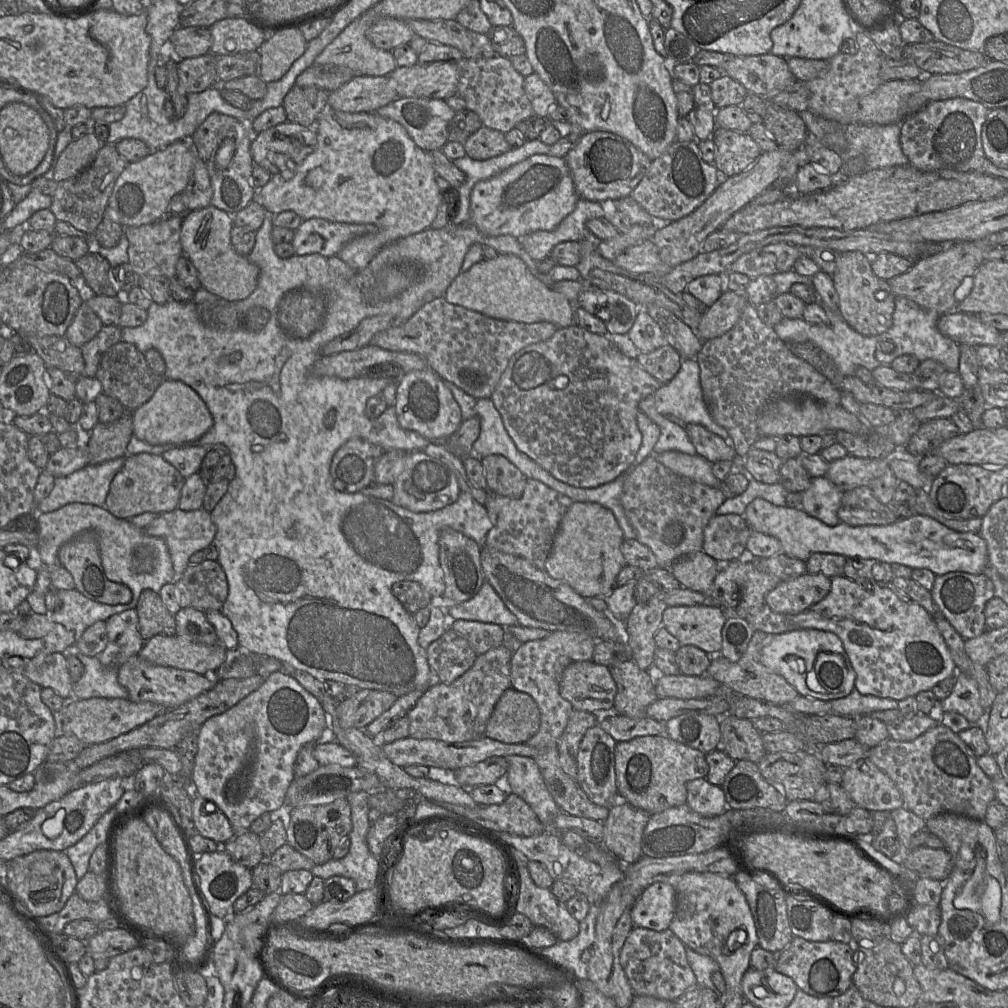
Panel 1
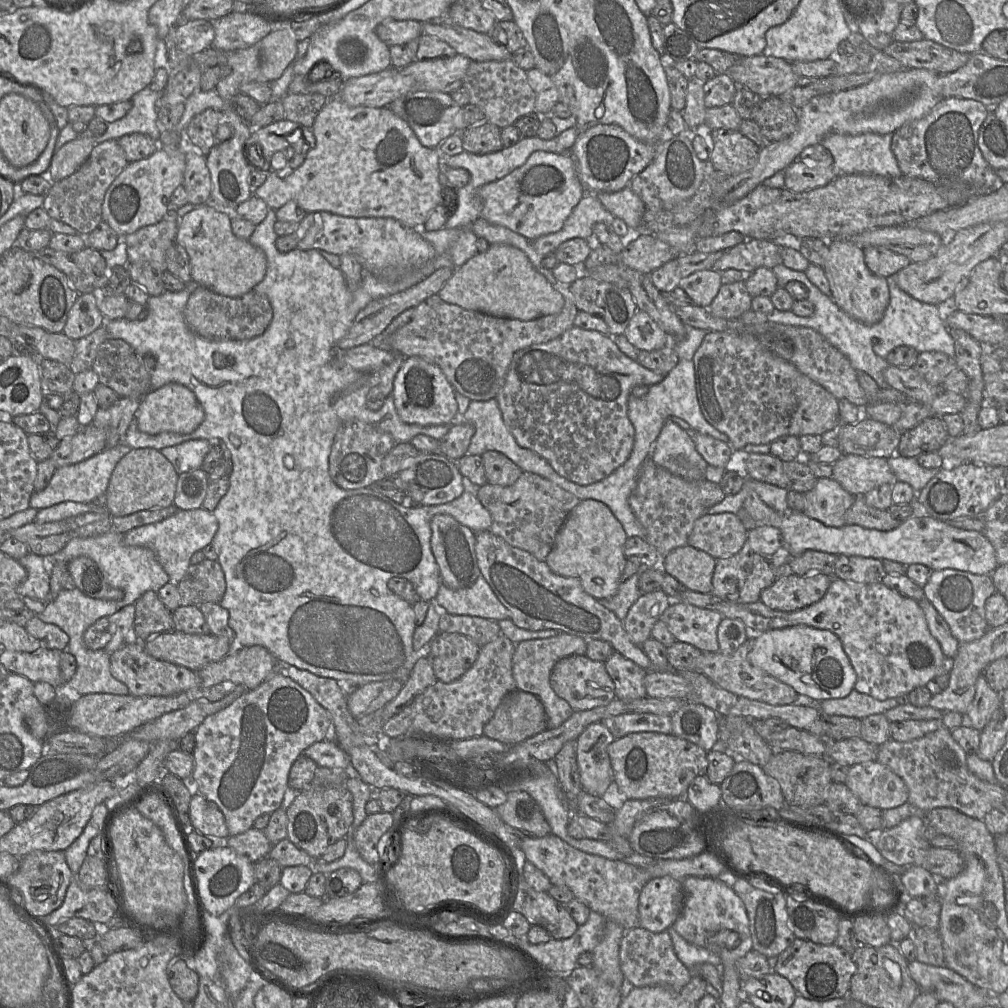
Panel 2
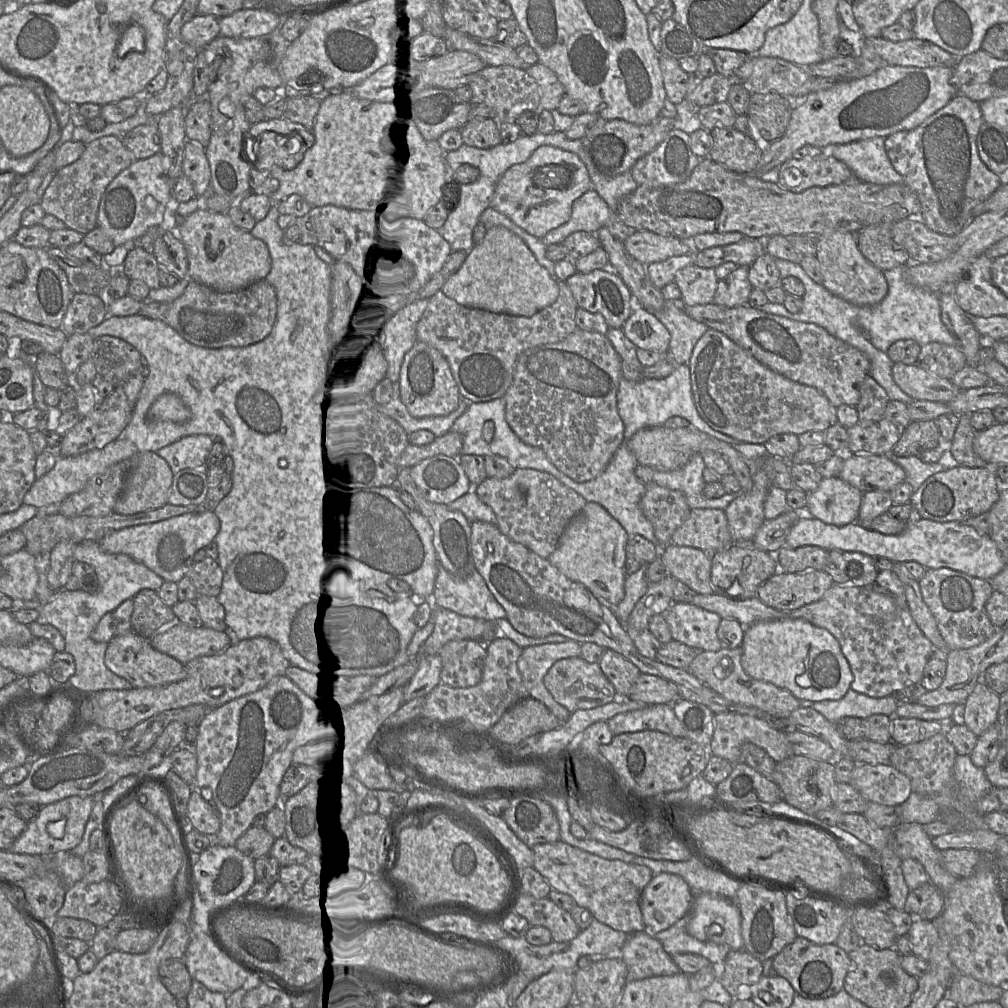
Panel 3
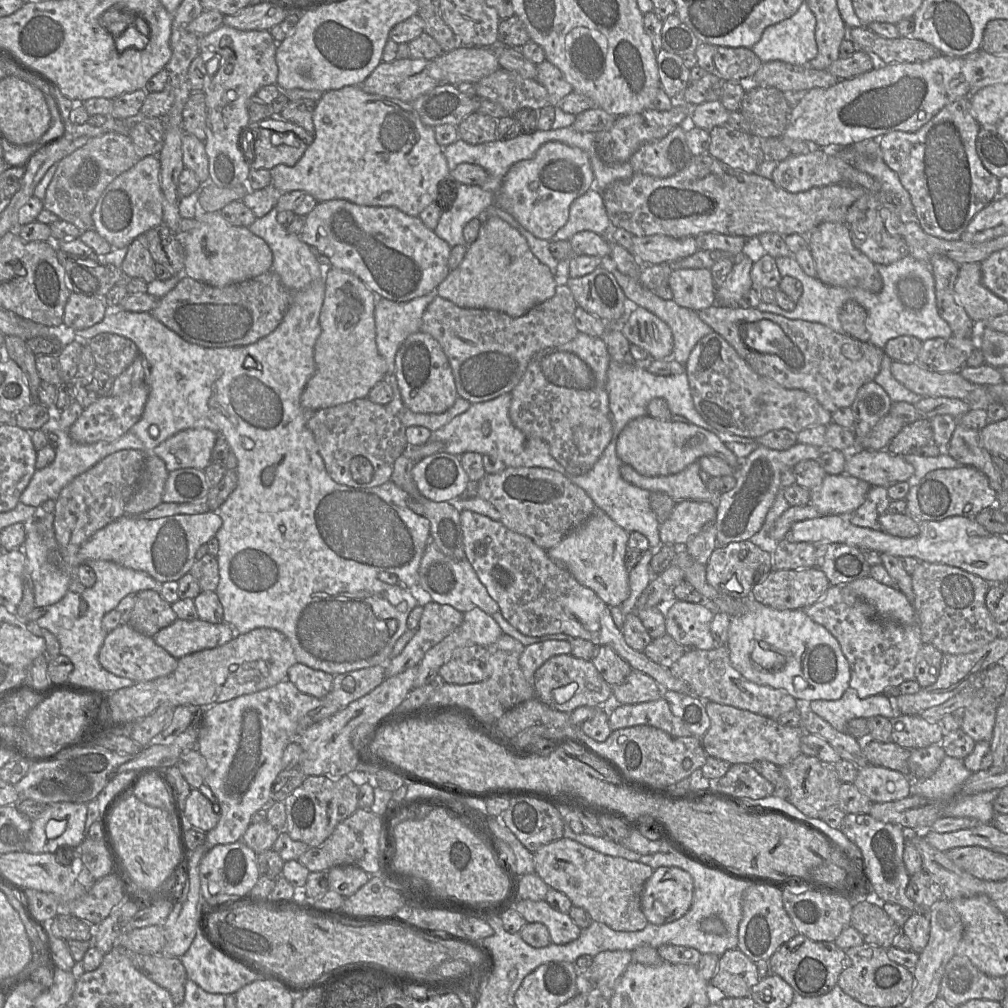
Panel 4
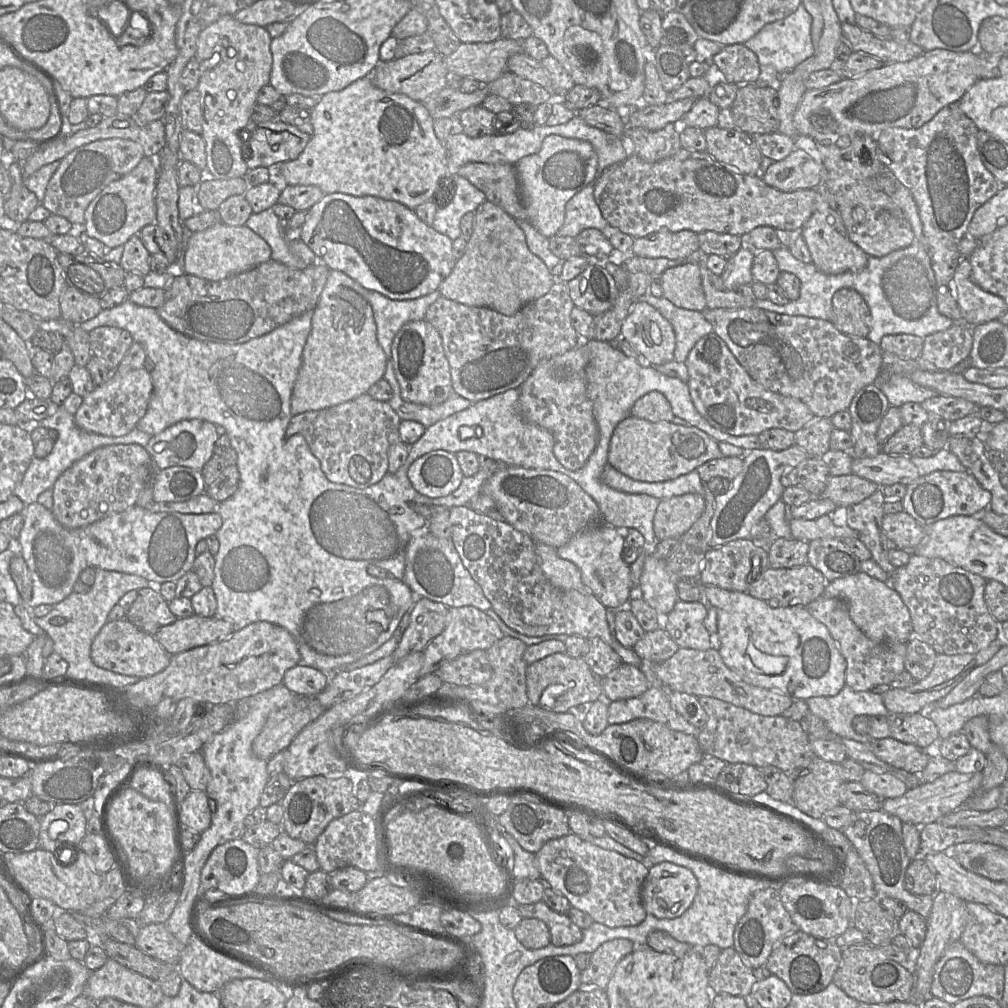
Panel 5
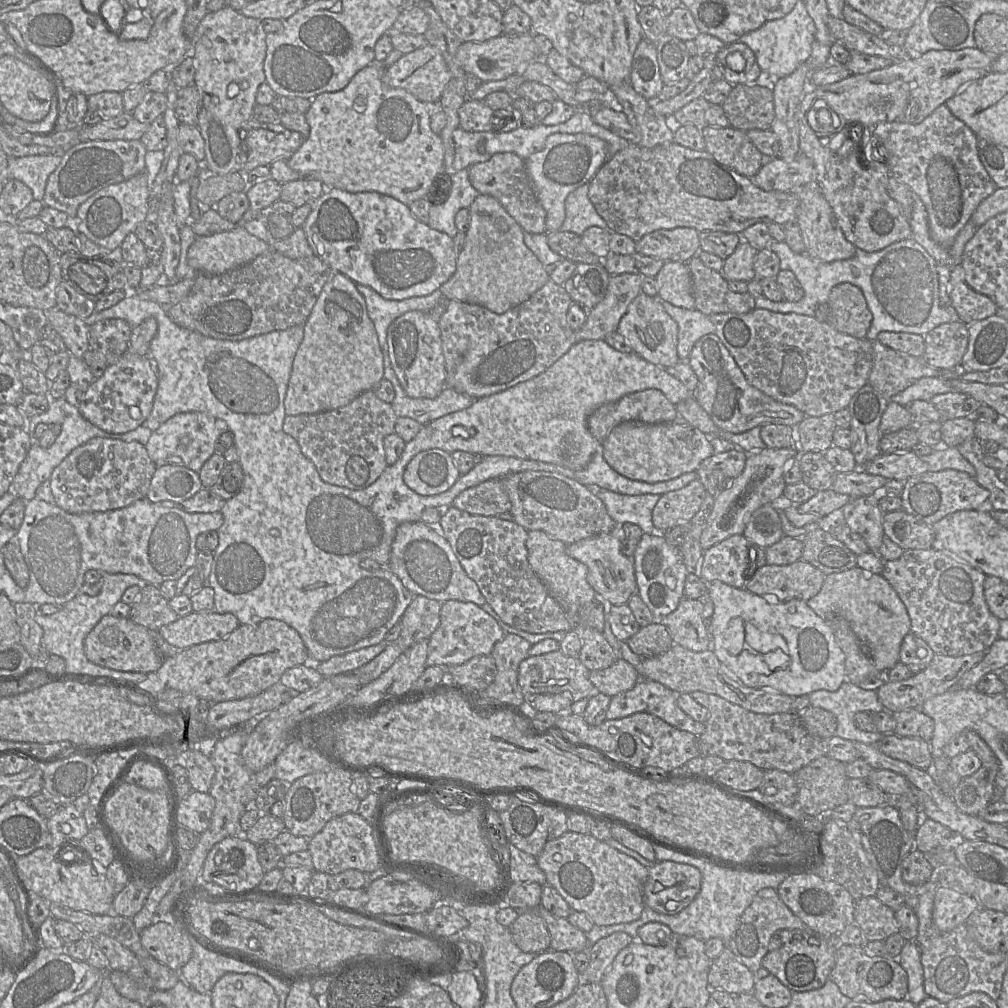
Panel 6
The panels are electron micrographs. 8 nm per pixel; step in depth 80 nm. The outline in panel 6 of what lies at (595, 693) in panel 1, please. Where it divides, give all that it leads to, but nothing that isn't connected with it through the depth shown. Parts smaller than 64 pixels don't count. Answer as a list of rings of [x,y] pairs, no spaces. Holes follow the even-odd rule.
[[[560,650],[528,656],[519,665],[518,683],[529,711],[564,714],[573,703],[599,692],[589,679],[590,670],[578,657],[564,655]]]

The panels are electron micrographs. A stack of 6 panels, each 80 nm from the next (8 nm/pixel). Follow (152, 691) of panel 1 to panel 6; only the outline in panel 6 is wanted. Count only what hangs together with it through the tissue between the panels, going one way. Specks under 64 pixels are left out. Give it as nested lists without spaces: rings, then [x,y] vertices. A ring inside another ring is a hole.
[[[103,616],[84,640],[84,652],[92,663],[113,670],[151,673],[158,670],[164,658],[160,654],[153,633],[129,617]]]

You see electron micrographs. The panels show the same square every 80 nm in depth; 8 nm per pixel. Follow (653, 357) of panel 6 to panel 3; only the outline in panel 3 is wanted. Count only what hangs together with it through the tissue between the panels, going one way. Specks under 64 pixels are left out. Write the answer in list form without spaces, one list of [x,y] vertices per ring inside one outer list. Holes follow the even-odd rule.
[[[636,303],[622,330],[638,348],[660,353],[668,352],[671,339],[669,331],[654,313]]]

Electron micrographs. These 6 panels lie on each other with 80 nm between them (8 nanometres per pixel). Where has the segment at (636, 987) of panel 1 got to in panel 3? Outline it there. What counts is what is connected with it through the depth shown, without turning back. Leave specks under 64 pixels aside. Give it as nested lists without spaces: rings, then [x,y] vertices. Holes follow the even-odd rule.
[[[644,931],[629,934],[620,957],[627,966],[627,982],[680,972],[660,941]]]

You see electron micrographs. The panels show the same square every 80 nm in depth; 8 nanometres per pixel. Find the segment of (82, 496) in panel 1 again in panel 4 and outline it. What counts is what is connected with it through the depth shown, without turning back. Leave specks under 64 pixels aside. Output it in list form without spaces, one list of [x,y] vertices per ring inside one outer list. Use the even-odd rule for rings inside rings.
[[[50,418],[41,430],[44,433],[48,430],[55,432],[58,436],[58,441],[56,443],[55,459],[53,462],[42,469],[35,470],[28,486],[20,496],[20,502],[35,508],[40,508],[40,506],[47,500],[56,500],[61,490],[75,477],[84,473],[108,455],[126,449],[135,449],[144,452],[144,444],[130,431],[111,442],[99,441],[91,444],[81,444],[71,439],[69,430],[60,428],[59,422],[56,421],[56,418]]]

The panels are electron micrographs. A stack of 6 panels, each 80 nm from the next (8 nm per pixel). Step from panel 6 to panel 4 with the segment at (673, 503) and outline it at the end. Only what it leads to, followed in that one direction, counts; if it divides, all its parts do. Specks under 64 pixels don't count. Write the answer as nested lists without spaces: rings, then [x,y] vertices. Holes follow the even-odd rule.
[[[685,500],[675,504],[669,518],[659,525],[659,536],[662,544],[684,547],[688,539],[708,523],[715,523],[716,507],[708,502]]]

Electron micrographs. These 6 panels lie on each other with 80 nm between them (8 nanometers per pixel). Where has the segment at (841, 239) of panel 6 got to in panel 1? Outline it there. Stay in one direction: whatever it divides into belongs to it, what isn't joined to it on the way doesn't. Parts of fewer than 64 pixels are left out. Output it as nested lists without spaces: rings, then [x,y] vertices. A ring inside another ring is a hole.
[[[859,251],[840,253],[831,278],[839,296],[838,312],[850,327],[864,336],[876,336],[892,326],[896,295],[887,280],[874,274],[870,256]]]

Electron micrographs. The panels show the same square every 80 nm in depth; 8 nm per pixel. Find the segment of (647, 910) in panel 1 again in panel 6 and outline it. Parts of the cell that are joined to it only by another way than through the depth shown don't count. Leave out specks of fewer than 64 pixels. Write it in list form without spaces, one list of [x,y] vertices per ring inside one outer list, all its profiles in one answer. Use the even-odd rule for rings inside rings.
[[[656,861],[644,885],[645,904],[662,914],[673,915],[687,907],[700,891],[702,875],[690,864]]]

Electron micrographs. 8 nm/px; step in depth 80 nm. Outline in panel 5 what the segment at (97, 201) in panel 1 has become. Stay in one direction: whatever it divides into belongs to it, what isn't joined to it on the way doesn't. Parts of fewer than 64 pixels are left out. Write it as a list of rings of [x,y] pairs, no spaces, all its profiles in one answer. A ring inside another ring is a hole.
[[[100,139],[78,147],[60,160],[41,203],[52,214],[66,218],[76,228],[82,228],[85,210],[91,201],[111,182],[132,171],[143,157],[142,146],[134,140]]]

